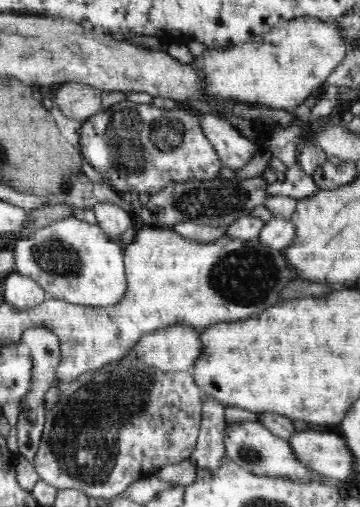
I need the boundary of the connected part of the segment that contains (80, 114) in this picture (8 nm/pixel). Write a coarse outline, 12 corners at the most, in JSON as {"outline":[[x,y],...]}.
{"outline":[[83,83],[57,86],[55,106],[82,124],[102,108],[102,91]]}

